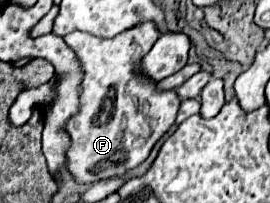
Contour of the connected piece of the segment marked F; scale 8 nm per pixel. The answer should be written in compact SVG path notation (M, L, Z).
M139 23L139 27L131 27L111 39L93 37L83 31L73 31L65 35L65 43L77 53L77 57L83 61L85 77L83 77L83 93L81 93L81 113L73 117L67 123L67 131L71 135L71 147L67 151L69 159L69 173L79 183L91 183L115 175L123 175L125 171L141 165L147 157L153 145L159 141L159 137L175 123L175 117L179 113L179 97L177 91L163 91L157 87L157 83L151 83L151 79L143 79L143 75L135 75L135 67L143 61L143 55L151 51L155 45L155 39L159 39L159 29L155 23Z

